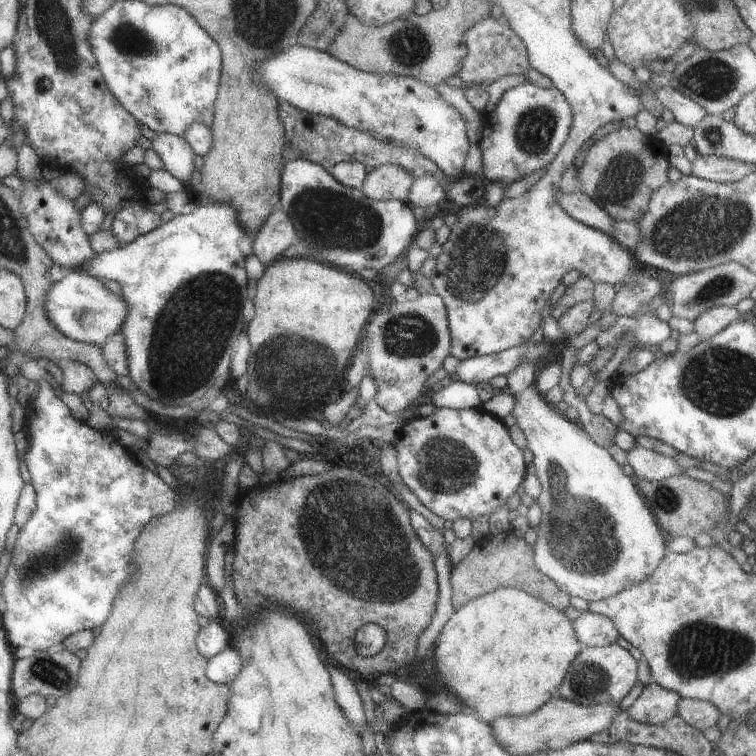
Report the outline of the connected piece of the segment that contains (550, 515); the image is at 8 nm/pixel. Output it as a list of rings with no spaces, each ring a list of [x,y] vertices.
[[[534,385],[526,386],[523,390],[512,394],[512,407],[510,415],[514,418],[515,426],[523,432],[526,438],[526,448],[529,449],[533,458],[533,466],[535,466],[535,476],[540,482],[541,492],[535,499],[536,504],[541,510],[540,522],[534,528],[536,532],[536,540],[532,547],[532,557],[537,570],[550,578],[557,588],[564,592],[567,596],[577,597],[579,599],[589,601],[598,601],[599,599],[607,598],[612,594],[622,591],[626,587],[630,587],[633,583],[642,581],[647,578],[657,568],[663,554],[667,552],[665,548],[666,534],[657,526],[653,513],[647,507],[641,494],[635,486],[634,478],[627,476],[622,468],[611,458],[607,449],[601,447],[600,444],[593,442],[593,437],[583,431],[582,428],[577,426],[573,421],[568,420],[556,408],[551,406],[541,395]]]

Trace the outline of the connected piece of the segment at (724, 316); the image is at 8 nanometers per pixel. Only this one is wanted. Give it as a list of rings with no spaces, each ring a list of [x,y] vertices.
[[[714,306],[704,310],[693,321],[692,331],[697,334],[699,341],[713,336],[729,323],[738,319],[740,313],[733,307]]]

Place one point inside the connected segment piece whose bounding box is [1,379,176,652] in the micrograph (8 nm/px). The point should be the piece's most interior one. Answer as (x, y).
(93, 498)

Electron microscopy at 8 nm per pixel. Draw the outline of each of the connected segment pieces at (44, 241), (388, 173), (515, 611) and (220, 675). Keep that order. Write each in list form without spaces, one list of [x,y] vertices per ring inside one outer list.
[[[17,171],[13,174],[23,184],[23,192],[15,192],[20,202],[20,209],[26,220],[26,227],[33,240],[47,253],[47,256],[65,270],[79,272],[78,267],[90,258],[93,252],[89,248],[87,235],[79,225],[79,215],[73,208],[73,201],[61,198],[59,191],[50,183],[45,181],[39,188],[31,182],[22,180]]]
[[[384,164],[367,172],[358,189],[368,199],[405,201],[413,179],[403,167]]]
[[[499,587],[454,610],[431,647],[445,688],[474,710],[481,722],[490,725],[499,717],[529,714],[556,696],[569,665],[584,645],[575,638],[572,622],[563,611],[519,589]]]
[[[230,647],[219,651],[215,656],[206,659],[204,676],[211,682],[228,685],[241,670],[242,660],[237,651]]]

